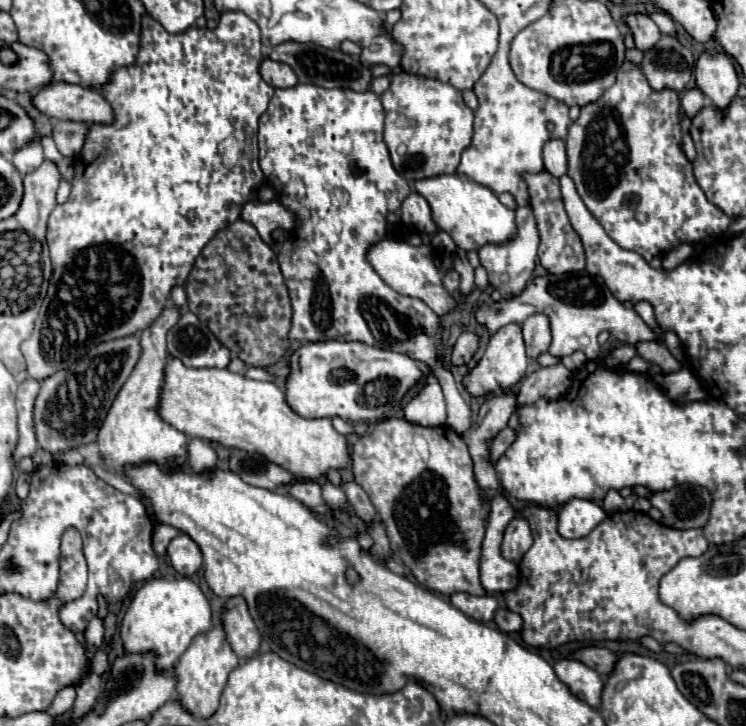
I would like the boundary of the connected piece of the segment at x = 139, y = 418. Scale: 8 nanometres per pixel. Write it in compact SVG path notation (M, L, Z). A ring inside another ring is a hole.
M175 306L165 308L161 316L141 332L141 348L143 354L119 390L117 398L113 400L107 418L103 420L99 428L99 448L101 458L107 468L113 472L121 472L125 464L145 464L145 462L169 462L175 458L177 464L183 464L187 460L187 438L183 432L167 424L159 416L159 400L161 400L161 388L165 380L165 364L167 364L167 350L165 350L165 336L173 324L179 320L179 310Z

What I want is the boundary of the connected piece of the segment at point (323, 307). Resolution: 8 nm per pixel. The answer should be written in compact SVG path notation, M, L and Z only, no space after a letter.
M299 84L299 86L293 86L293 88L283 88L283 90L275 90L273 94L273 100L269 102L269 108L265 110L265 114L261 116L259 120L259 164L261 164L261 170L267 178L267 182L273 186L277 198L281 204L285 204L289 210L293 210L297 214L297 218L301 218L301 232L293 232L285 242L273 242L271 248L279 260L279 266L281 266L281 272L283 272L283 278L285 278L285 284L289 288L289 298L291 298L291 308L293 308L293 320L291 320L291 330L289 330L289 340L299 340L299 342L319 342L319 340L347 340L347 342L363 342L363 344L369 344L369 346L375 346L375 348L385 348L385 350L391 350L391 352L401 352L417 362L423 362L427 366L433 368L433 372L437 374L439 378L439 384L443 388L443 394L445 394L445 402L447 402L447 424L457 432L457 434L463 434L471 422L473 422L473 416L471 416L471 408L467 406L467 402L461 398L461 394L457 392L455 388L455 382L453 382L453 376L451 372L443 370L443 366L439 364L437 360L437 354L443 356L443 350L445 350L445 344L443 344L443 336L441 336L441 328L439 328L439 316L427 306L423 304L421 300L417 298L407 298L407 296L401 296L397 294L395 290L391 290L381 278L379 274L371 268L371 264L367 262L365 254L369 250L371 244L387 238L387 214L391 212L391 208L399 208L401 202L409 196L411 188L407 184L405 178L401 178L397 174L397 170L393 168L391 164L391 158L389 158L389 150L387 150L387 144L383 142L383 106L381 106L381 100L375 92L351 92L351 90L341 90L341 88L333 88L333 90L327 90L327 88L319 88L319 86L313 86L313 84Z

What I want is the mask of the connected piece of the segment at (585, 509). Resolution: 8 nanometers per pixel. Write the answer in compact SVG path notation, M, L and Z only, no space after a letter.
M573 498L559 510L557 530L563 538L581 538L587 536L601 520L605 520L605 516L607 514L599 504Z

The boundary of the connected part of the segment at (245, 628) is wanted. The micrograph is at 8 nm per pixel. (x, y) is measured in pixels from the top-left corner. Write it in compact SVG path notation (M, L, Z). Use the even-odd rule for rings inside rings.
M241 596L229 598L225 602L221 622L227 632L227 640L239 658L251 658L259 650L261 634L257 632L257 626L249 616L247 604Z

